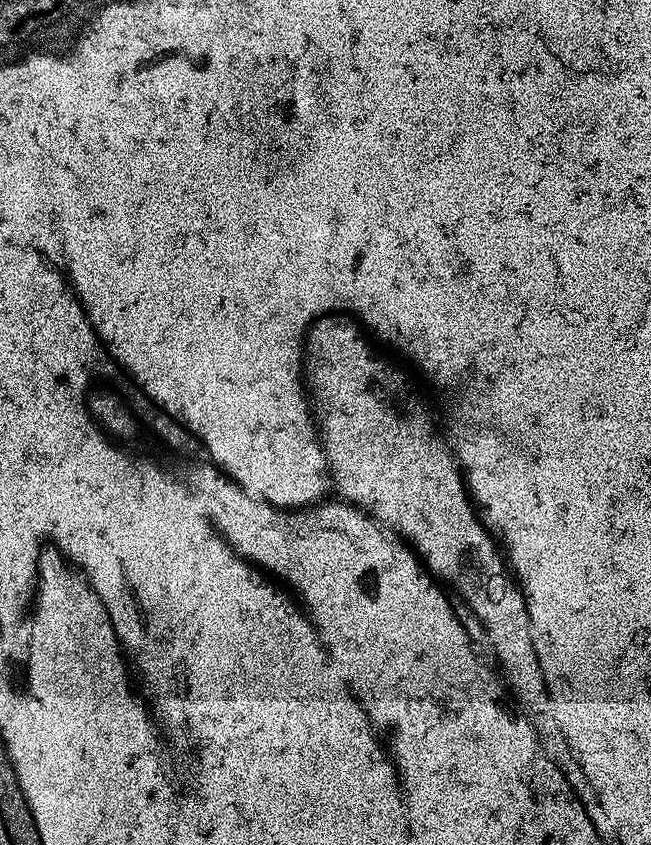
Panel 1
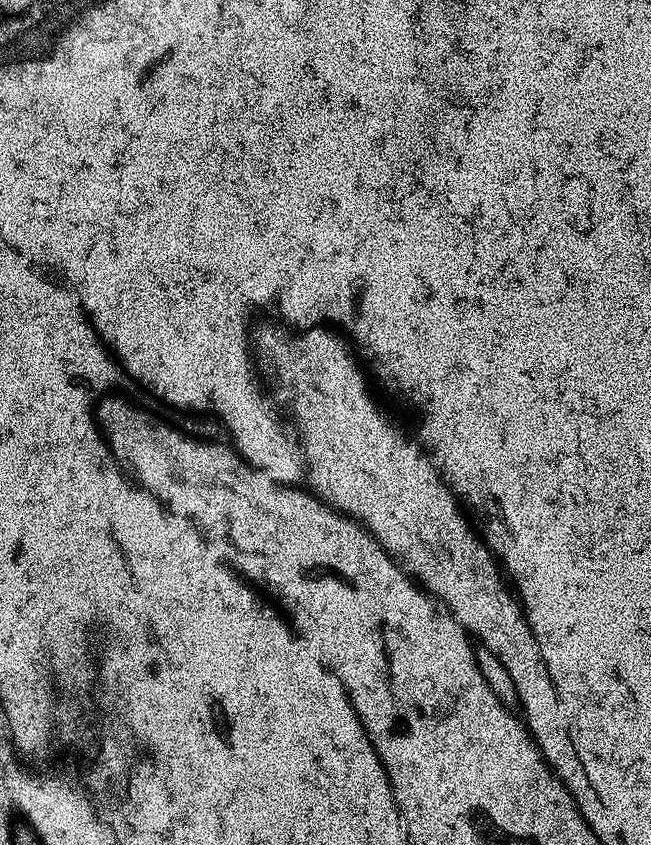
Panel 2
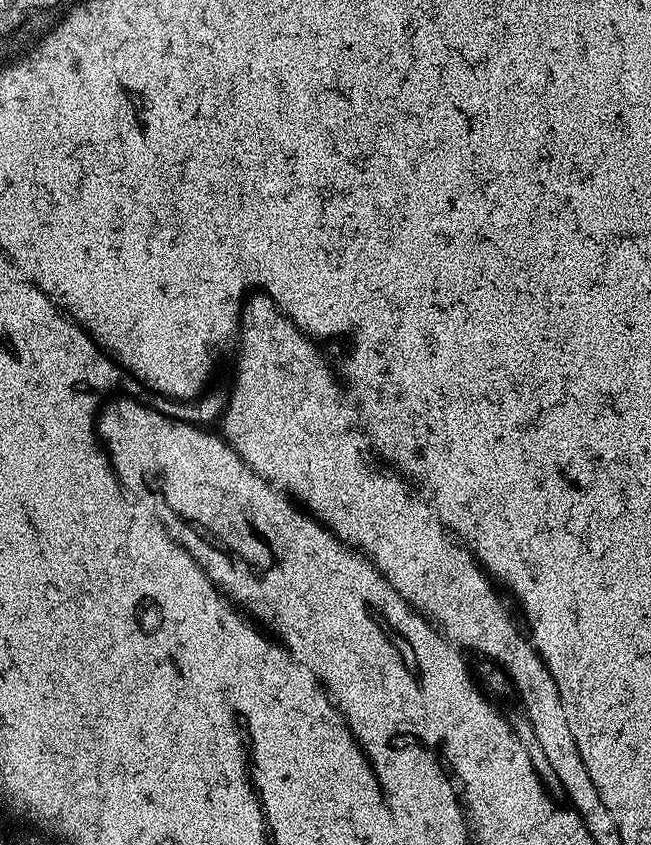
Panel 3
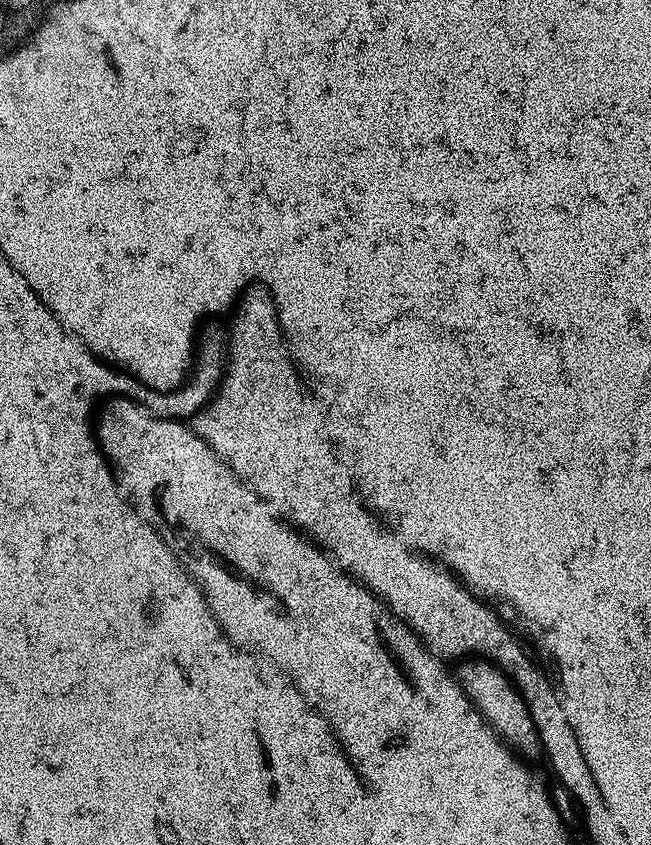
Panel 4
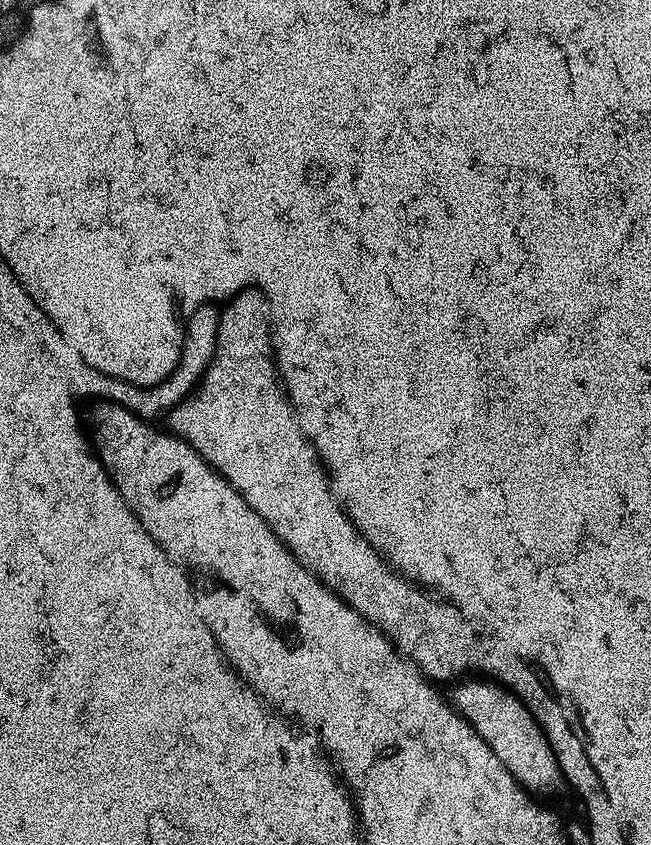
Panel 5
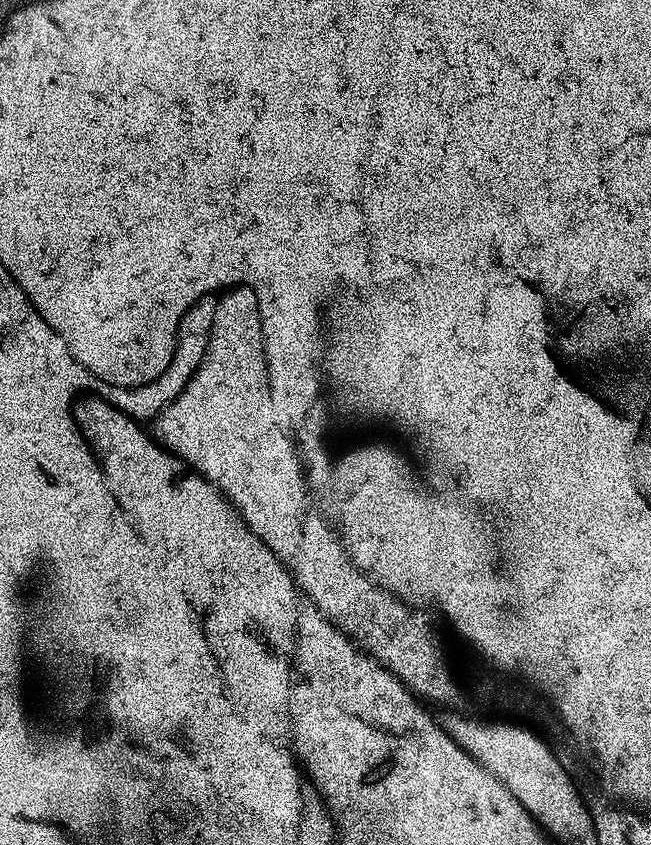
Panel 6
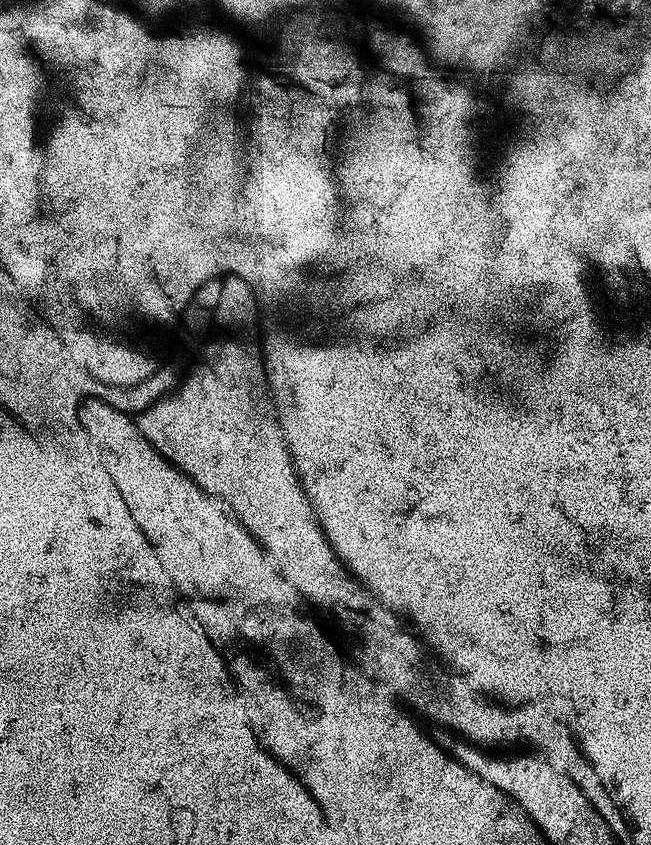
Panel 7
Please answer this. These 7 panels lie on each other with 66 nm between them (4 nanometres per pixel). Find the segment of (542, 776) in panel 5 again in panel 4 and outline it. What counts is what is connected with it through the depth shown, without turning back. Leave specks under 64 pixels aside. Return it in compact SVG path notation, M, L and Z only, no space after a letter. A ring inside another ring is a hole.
M469 658L461 661L454 670L460 687L470 698L472 705L482 714L485 724L495 730L497 736L521 757L541 755L540 739L536 733L534 722L530 718L530 710L520 696L520 691L500 668L483 658Z

